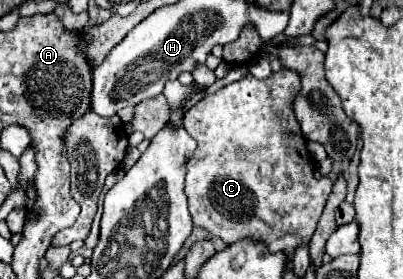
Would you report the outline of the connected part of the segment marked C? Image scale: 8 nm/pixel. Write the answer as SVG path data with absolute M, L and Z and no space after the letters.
M281 65L281 69L273 71L267 79L247 75L233 81L217 93L205 95L203 101L185 113L183 127L197 141L197 149L187 163L185 177L185 195L189 199L189 211L195 225L207 229L213 237L219 237L225 243L245 237L261 239L267 243L271 253L285 251L289 259L297 245L311 239L333 181L315 177L315 161L293 113L293 101L299 89L299 73Z

